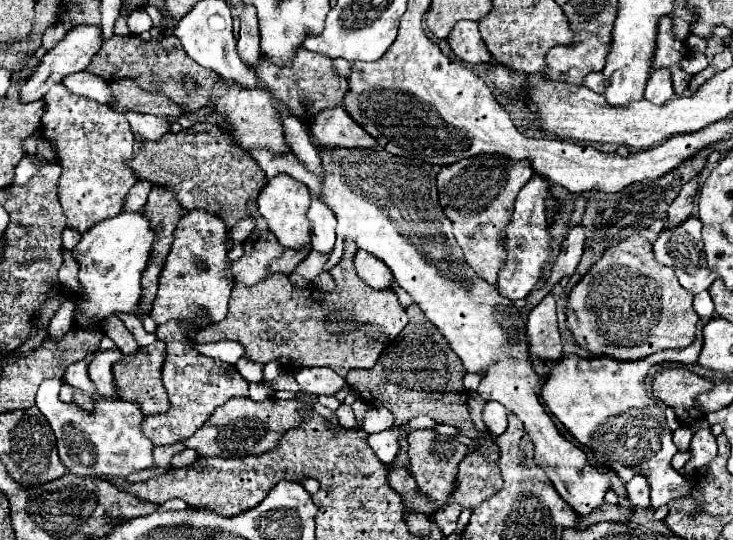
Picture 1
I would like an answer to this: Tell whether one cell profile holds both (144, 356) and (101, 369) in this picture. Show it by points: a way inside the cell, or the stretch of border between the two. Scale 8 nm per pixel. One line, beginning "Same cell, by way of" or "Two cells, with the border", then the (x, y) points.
Two cells, with the border (118, 398), (118, 393), (116, 392), (114, 386), (112, 368), (113, 365), (115, 365), (115, 363), (122, 361), (126, 356)

